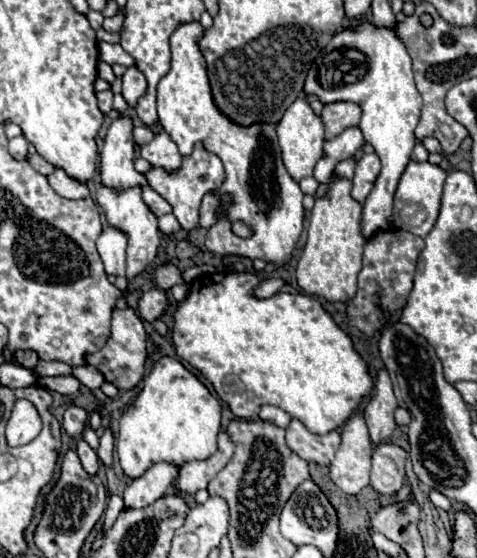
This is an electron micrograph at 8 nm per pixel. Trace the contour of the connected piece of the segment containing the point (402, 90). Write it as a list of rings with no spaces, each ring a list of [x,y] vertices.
[[[362,19],[360,23],[338,31],[332,41],[320,51],[308,71],[304,91],[318,95],[322,103],[352,101],[362,107],[360,129],[366,143],[376,149],[382,161],[382,171],[376,179],[376,185],[364,201],[362,233],[364,237],[372,237],[378,231],[390,229],[394,191],[400,175],[410,161],[416,143],[414,129],[422,109],[422,97],[414,87],[412,61],[408,51],[404,49],[404,43],[396,37],[394,29],[376,27],[372,25],[372,21]]]

